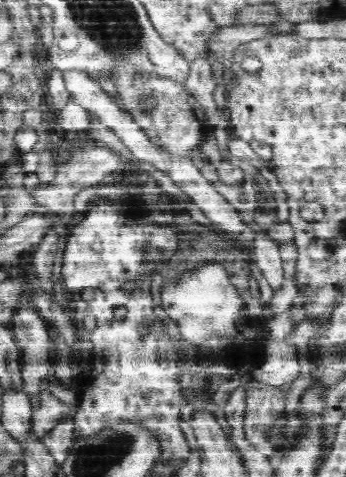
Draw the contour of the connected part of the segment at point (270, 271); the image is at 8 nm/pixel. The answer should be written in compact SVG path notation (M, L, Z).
M258 237L252 257L256 261L256 267L266 275L272 287L280 287L284 283L284 271L282 271L278 245L274 245L270 239Z

